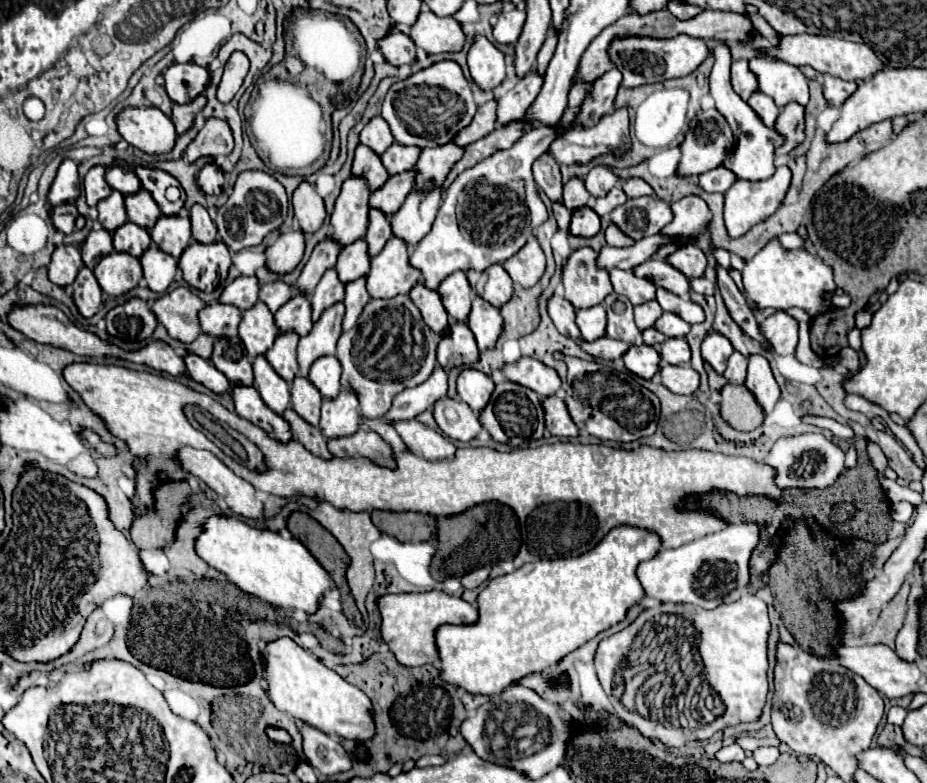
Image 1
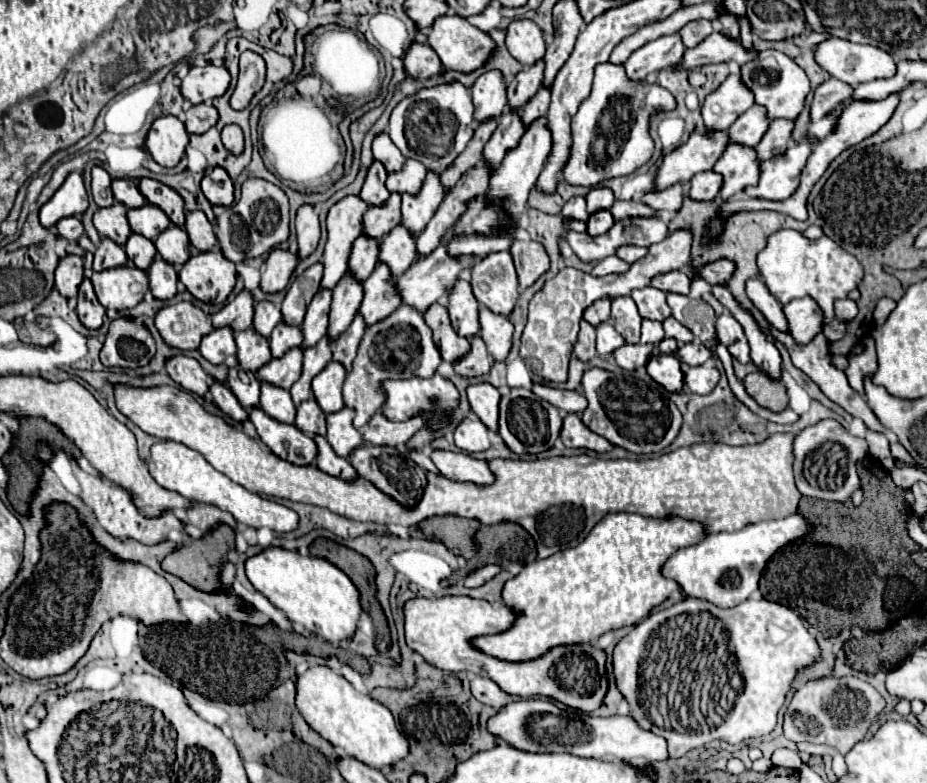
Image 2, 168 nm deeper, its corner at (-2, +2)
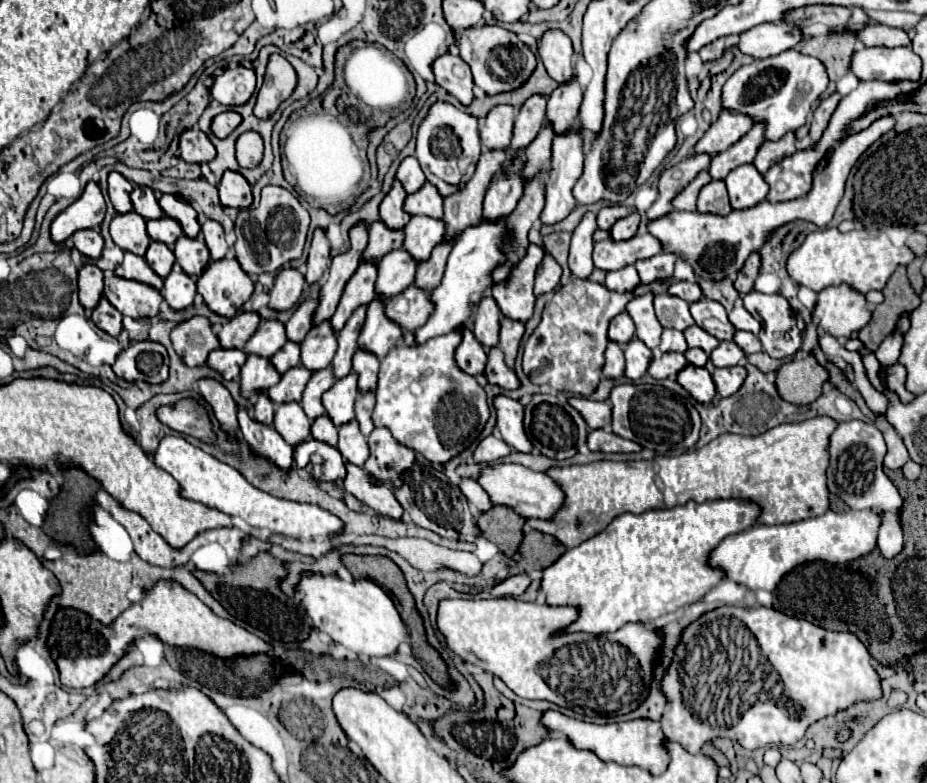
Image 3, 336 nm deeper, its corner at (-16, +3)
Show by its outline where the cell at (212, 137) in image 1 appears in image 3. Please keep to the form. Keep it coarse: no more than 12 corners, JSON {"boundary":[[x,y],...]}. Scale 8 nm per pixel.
{"boundary":[[244,132],[236,140],[236,158],[242,168],[262,160],[262,136]]}

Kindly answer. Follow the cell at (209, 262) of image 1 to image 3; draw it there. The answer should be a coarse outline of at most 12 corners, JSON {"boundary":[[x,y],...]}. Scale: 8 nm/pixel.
{"boundary":[[212,260],[196,280],[204,302],[234,316],[254,284],[238,260]]}

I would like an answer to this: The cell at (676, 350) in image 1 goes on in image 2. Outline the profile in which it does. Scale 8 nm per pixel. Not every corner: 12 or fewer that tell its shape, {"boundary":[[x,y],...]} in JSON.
{"boundary":[[704,343],[680,345],[676,355],[690,367],[708,361],[712,351]]}

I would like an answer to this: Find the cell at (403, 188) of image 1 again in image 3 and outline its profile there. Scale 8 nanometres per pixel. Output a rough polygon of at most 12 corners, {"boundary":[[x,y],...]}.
{"boundary":[[382,220],[370,224],[364,260],[380,260],[402,248],[404,230]]}

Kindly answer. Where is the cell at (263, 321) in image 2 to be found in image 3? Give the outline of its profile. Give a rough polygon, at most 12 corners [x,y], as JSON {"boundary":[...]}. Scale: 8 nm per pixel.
{"boundary":[[264,320],[244,352],[274,356],[284,344],[286,328]]}

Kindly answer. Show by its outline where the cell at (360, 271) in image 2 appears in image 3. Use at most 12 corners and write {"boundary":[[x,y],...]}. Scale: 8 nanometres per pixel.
{"boundary":[[362,260],[330,318],[340,332],[360,304],[370,304],[378,276],[376,260]]}

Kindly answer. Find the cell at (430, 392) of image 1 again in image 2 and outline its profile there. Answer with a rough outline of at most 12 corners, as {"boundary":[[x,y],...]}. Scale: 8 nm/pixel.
{"boundary":[[382,413],[362,433],[366,445],[404,447],[424,427],[416,415],[402,423]]}

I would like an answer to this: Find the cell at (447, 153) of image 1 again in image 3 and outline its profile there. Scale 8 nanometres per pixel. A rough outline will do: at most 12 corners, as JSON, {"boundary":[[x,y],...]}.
{"boundary":[[412,216],[404,248],[420,262],[446,234],[446,222]]}

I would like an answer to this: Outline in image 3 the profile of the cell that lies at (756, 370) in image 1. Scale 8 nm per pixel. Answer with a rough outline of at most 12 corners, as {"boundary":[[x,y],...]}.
{"boundary":[[744,294],[768,356],[800,348],[796,314],[780,294]]}

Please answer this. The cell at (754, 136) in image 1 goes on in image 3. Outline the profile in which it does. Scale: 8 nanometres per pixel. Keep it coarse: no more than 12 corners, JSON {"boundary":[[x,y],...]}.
{"boundary":[[754,164],[726,176],[730,204],[736,210],[762,202],[768,184]]}

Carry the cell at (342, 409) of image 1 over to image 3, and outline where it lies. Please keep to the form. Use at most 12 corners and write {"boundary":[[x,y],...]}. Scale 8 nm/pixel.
{"boundary":[[358,422],[338,428],[338,450],[344,460],[362,466],[368,440]]}

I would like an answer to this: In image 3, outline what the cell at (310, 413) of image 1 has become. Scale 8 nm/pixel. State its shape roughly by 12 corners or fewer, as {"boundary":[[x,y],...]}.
{"boundary":[[328,414],[312,422],[312,438],[336,446],[338,428]]}

